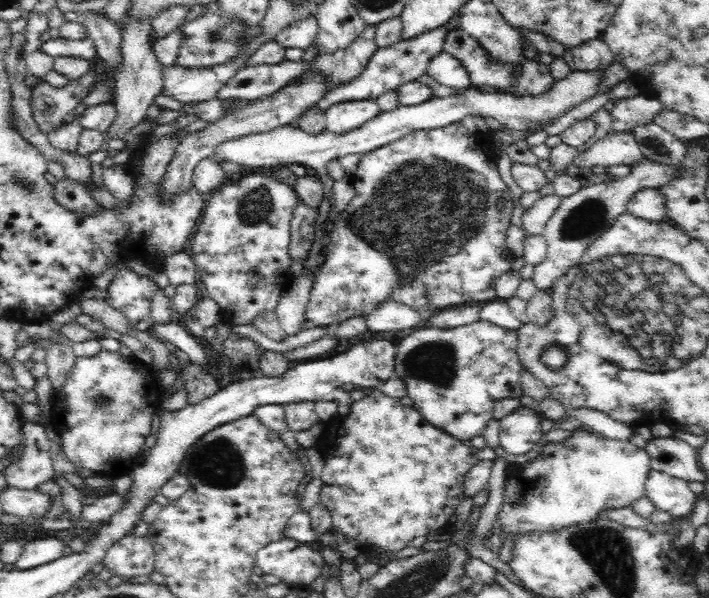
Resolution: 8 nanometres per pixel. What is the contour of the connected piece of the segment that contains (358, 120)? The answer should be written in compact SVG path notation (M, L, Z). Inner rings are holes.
M354 99L352 102L344 102L328 108L325 112L325 121L327 129L332 131L332 134L342 136L342 134L358 128L380 113L374 99Z

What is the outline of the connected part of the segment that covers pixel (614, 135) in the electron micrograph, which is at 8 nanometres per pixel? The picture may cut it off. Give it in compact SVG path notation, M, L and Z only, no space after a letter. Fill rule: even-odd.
M612 130L597 140L587 151L579 153L574 158L573 168L594 166L631 165L643 158L639 144L630 131L620 132Z

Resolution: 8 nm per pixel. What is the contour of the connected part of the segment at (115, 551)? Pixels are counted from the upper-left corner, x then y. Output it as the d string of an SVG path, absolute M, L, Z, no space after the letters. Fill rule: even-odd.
M128 534L115 540L102 561L112 575L119 574L125 580L144 579L154 568L153 549L145 536Z

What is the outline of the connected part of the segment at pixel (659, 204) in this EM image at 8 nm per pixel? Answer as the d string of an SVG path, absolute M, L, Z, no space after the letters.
M645 189L631 198L627 214L640 220L662 223L666 218L666 201L655 189Z

